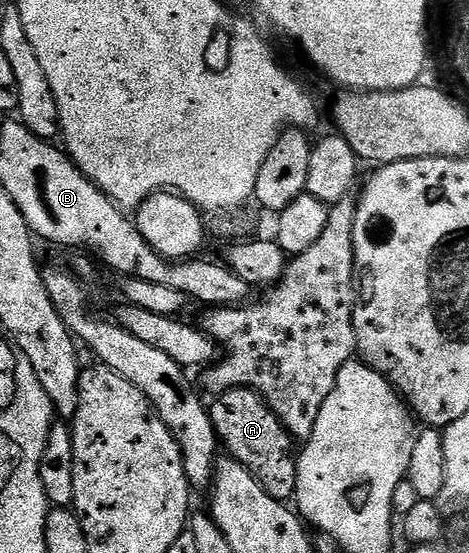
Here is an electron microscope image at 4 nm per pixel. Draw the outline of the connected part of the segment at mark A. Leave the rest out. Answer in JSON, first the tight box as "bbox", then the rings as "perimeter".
{"bbox":[209,389,297,502],"perimeter":[[[230,389],[218,394],[209,408],[219,444],[231,452],[228,453],[230,460],[244,465],[273,499],[290,502],[297,487],[297,449],[291,434],[266,399],[255,389]]]}

